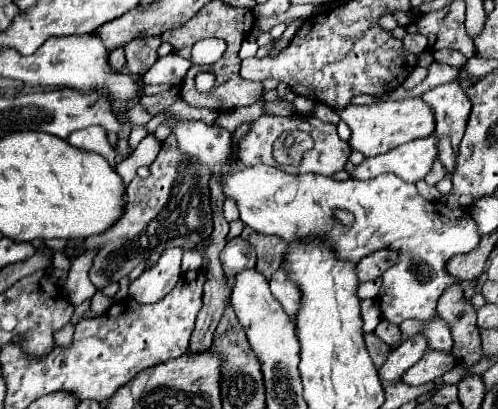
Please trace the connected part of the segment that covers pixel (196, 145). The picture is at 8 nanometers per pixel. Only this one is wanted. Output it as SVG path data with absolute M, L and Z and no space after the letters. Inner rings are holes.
M166 109L158 111L164 115L164 125L176 135L178 151L196 157L198 163L218 177L222 193L226 199L234 199L244 225L252 227L262 235L278 235L284 241L320 237L330 239L336 255L348 261L360 261L376 249L396 249L400 251L398 263L382 275L382 287L378 293L378 305L382 317L390 323L400 325L404 319L432 319L434 329L424 329L430 349L452 351L452 337L448 325L436 313L436 301L448 283L454 283L452 275L444 271L450 257L458 253L472 251L480 233L468 211L448 209L442 203L430 203L418 195L416 185L404 183L392 173L360 181L336 181L326 175L304 173L288 175L272 165L248 167L236 161L234 155L234 135L218 123L204 123L194 119L176 119ZM334 209L348 209L354 213L356 221L350 229L342 227L332 219Z

